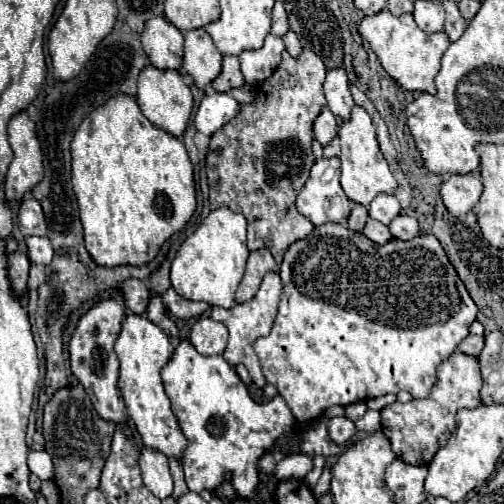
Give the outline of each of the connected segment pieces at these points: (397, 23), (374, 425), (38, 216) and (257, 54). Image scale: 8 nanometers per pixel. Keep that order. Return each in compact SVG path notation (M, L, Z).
M380 11L376 15L368 15L362 19L358 33L370 43L378 61L386 69L386 73L404 89L418 93L436 93L434 77L440 71L440 59L444 51L450 47L450 39L446 33L426 33L422 31L412 15L394 17L390 11Z
M368 411L360 421L356 421L356 427L366 431L366 433L374 433L380 429L380 413L378 411Z
M26 197L20 203L20 211L18 211L18 227L22 231L24 237L28 235L46 235L46 221L44 221L44 213L40 203L34 197Z
M268 35L264 47L258 51L242 51L240 67L248 85L264 83L280 65L280 55L284 51L284 41L278 35Z

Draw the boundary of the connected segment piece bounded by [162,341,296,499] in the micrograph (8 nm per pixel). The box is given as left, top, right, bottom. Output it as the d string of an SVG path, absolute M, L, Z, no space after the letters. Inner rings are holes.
M180 341L172 359L162 369L162 381L164 381L166 395L172 403L172 411L182 427L182 433L188 439L188 447L182 459L188 489L196 493L202 493L204 489L216 491L224 481L230 481L240 499L252 499L258 487L258 467L256 467L258 459L266 453L266 447L272 447L274 441L288 431L290 423L296 423L286 401L280 395L276 395L268 403L262 405L256 403L250 397L246 385L240 381L238 373L224 361L222 355L204 357L196 353L190 341Z

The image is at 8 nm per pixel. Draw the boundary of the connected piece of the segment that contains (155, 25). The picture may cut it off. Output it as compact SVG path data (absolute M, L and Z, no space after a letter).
M152 17L142 33L142 47L156 69L182 69L184 35L164 17Z

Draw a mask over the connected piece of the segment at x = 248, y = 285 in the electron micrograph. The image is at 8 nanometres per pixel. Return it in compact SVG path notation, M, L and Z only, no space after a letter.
M258 249L258 251L252 251L250 253L250 259L248 259L248 267L246 267L246 273L244 273L244 279L238 287L238 293L236 293L236 301L238 303L246 303L250 301L256 291L260 289L260 283L264 279L266 273L270 271L278 271L280 267L276 265L272 253L268 253L268 249Z

